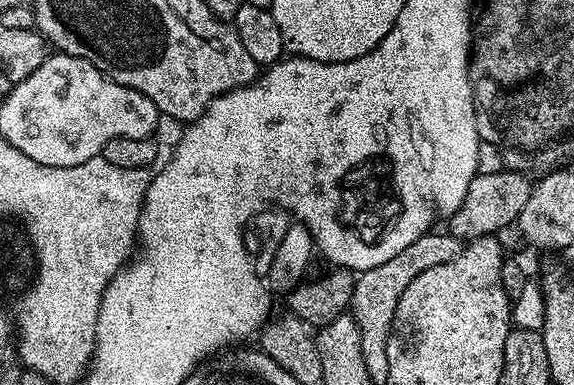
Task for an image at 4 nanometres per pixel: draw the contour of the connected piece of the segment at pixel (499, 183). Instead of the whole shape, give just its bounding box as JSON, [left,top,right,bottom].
[451,170,532,242]

